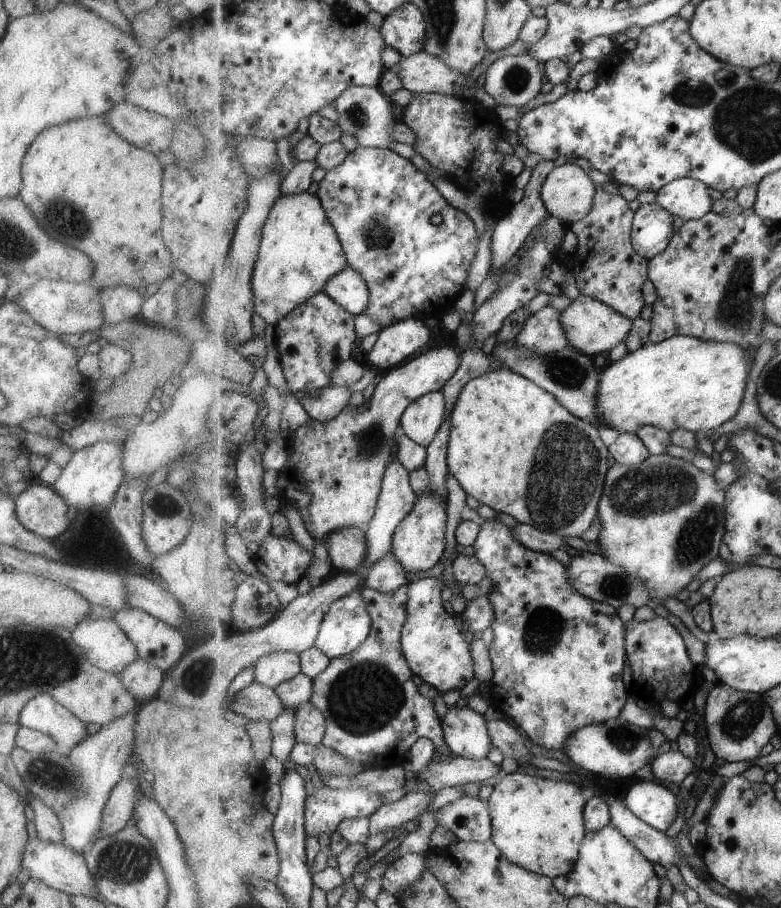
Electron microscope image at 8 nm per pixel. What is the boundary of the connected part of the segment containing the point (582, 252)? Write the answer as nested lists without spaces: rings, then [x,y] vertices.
[[[599,188],[589,215],[570,226],[579,241],[570,264],[580,294],[611,306],[632,322],[640,318],[641,310],[646,306],[643,284],[650,280],[649,260],[633,247],[635,216],[636,212],[629,208],[629,202],[623,196]]]

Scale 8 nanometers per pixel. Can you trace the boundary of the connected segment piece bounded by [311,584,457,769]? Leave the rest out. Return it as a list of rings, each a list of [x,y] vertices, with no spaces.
[[[401,586],[393,594],[362,587],[373,622],[369,638],[350,654],[331,659],[329,667],[314,678],[311,704],[327,718],[322,744],[351,762],[357,761],[366,769],[404,763],[409,750],[422,737],[435,742],[435,754],[457,758],[445,740],[434,700],[419,692],[419,686],[413,680],[413,670],[402,649],[401,638],[407,622],[409,600],[407,586]]]

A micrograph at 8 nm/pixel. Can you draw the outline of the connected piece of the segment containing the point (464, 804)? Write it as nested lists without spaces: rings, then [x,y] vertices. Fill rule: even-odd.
[[[464,796],[437,810],[439,826],[447,828],[457,840],[487,842],[493,837],[493,824],[487,801]]]

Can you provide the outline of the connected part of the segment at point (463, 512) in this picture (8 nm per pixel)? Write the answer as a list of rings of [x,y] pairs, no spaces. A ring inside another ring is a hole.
[[[451,474],[447,475],[445,484],[447,484],[447,490],[449,490],[446,500],[447,534],[445,534],[445,538],[447,538],[447,548],[445,548],[445,554],[454,557],[454,549],[458,545],[455,533],[459,524],[465,520],[471,520],[471,522],[475,522],[475,524],[480,526],[483,523],[483,519],[479,516],[477,510],[467,507],[465,503],[466,492]]]

